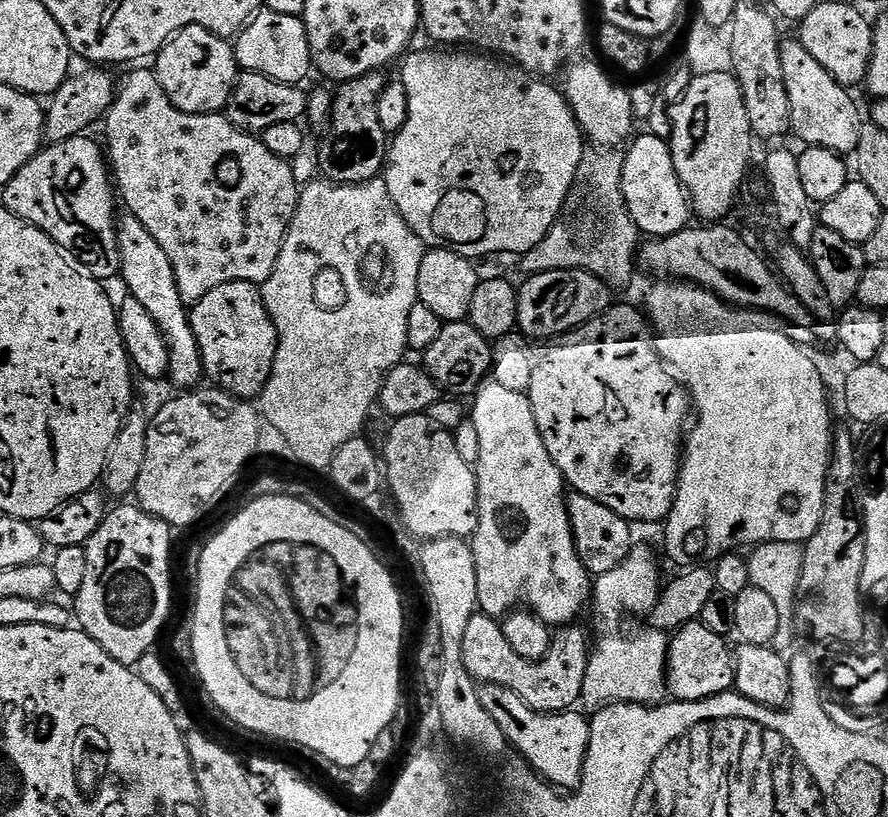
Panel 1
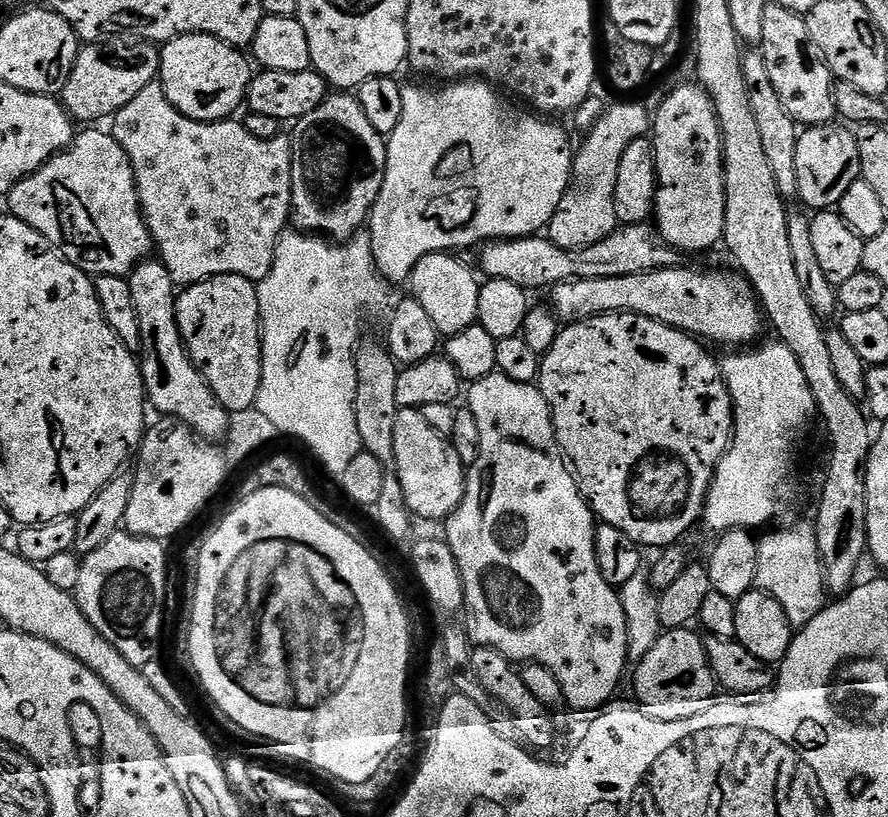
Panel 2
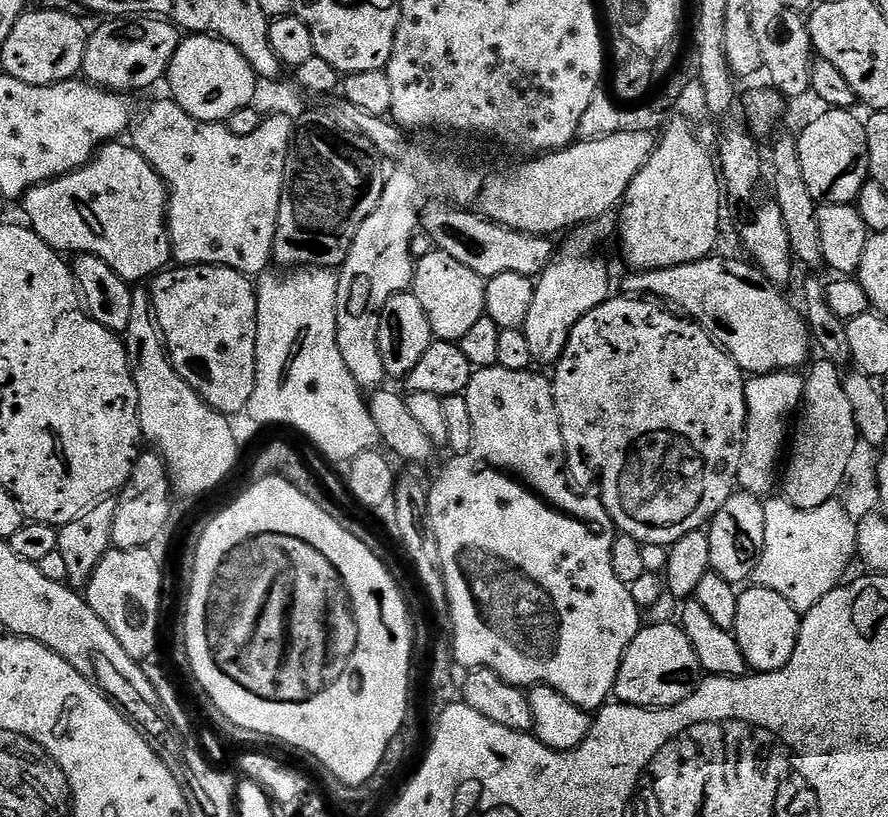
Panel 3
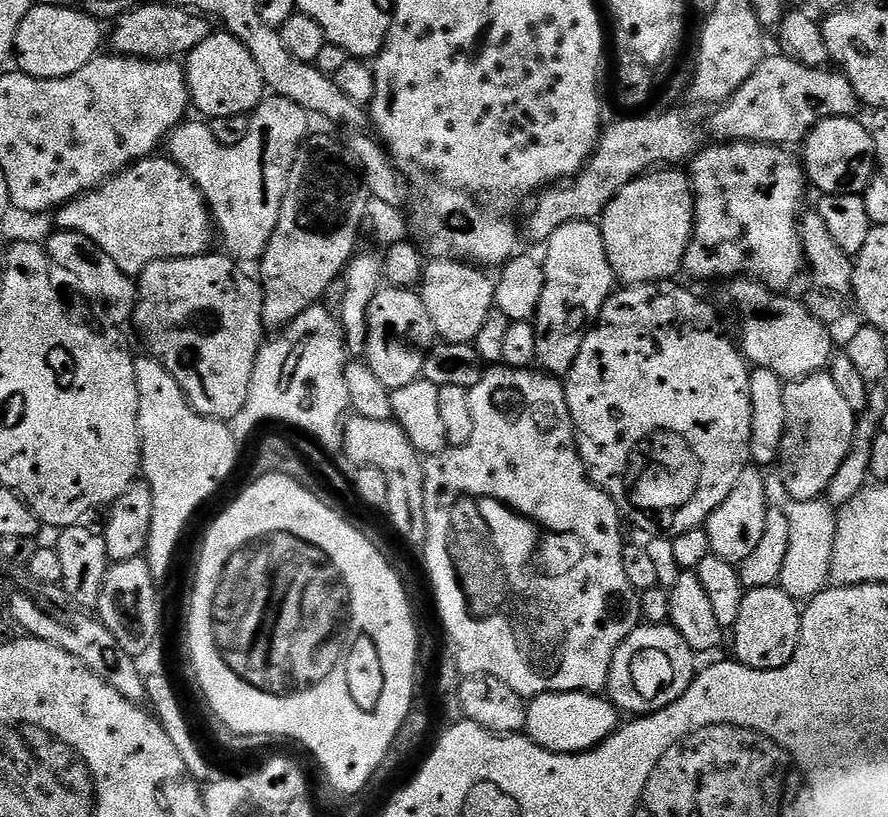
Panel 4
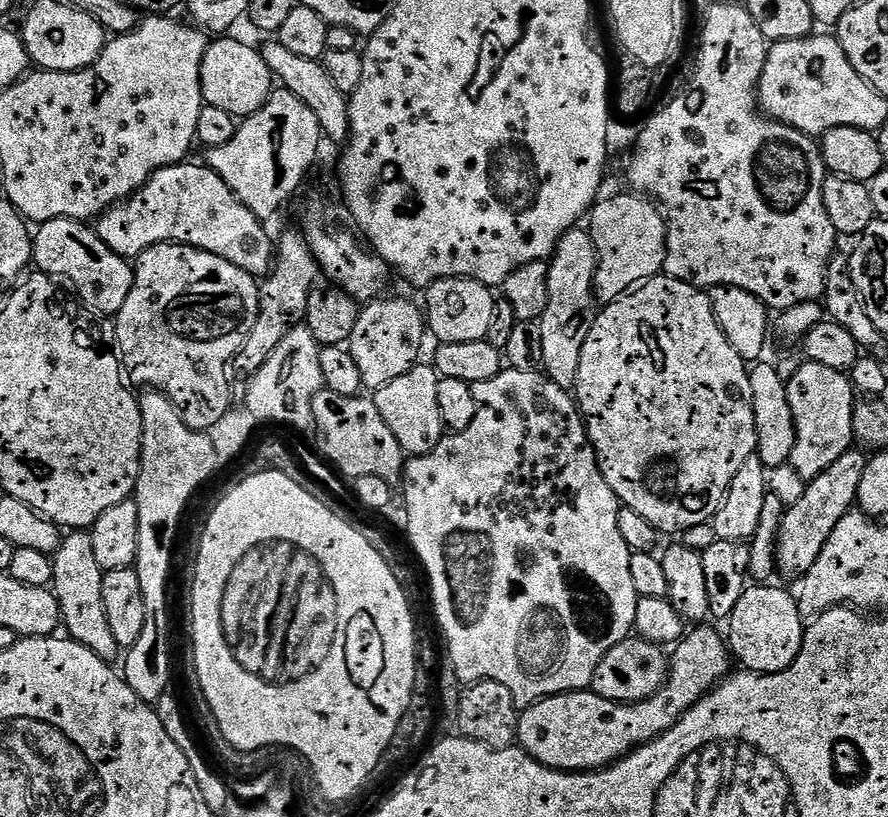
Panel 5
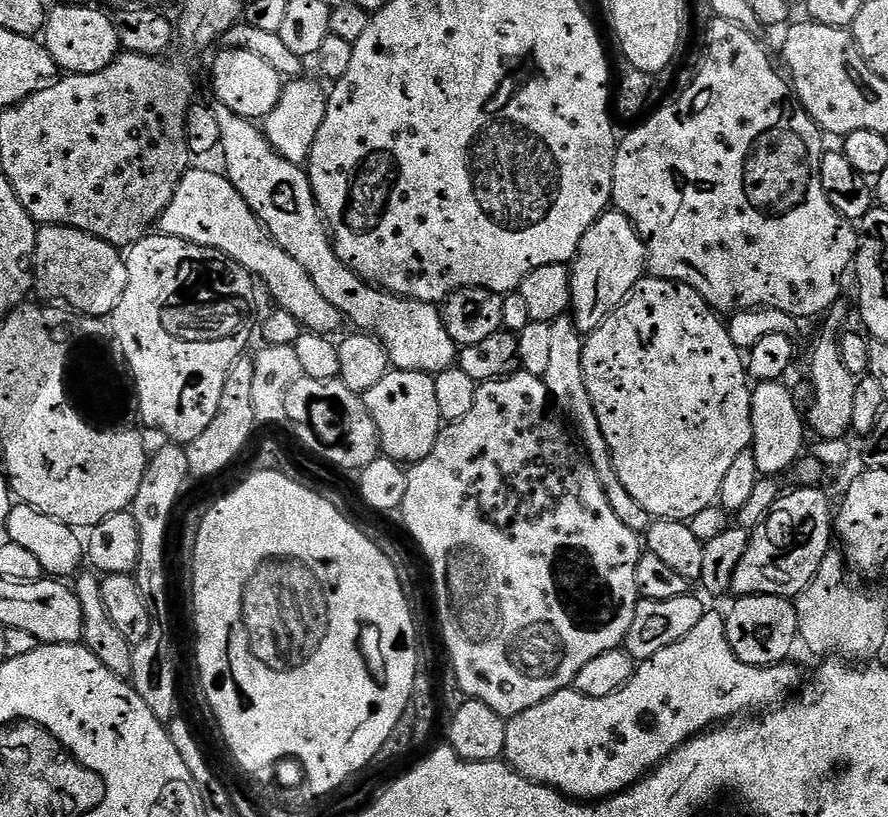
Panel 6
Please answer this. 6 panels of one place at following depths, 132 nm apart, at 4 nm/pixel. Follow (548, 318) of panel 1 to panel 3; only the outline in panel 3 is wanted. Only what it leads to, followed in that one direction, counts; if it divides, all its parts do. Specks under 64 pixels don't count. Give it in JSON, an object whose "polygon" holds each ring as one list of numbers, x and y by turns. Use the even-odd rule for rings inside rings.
{"polygon":[[720,255,669,268,652,268,649,272,633,271,624,280,628,291,625,293,636,298,669,300,664,302,702,325,745,374,761,376,767,372,803,369,809,363,808,351,813,351,814,341,801,309,797,305,795,308,780,293,781,285,766,278,755,264,747,259,727,260]]}

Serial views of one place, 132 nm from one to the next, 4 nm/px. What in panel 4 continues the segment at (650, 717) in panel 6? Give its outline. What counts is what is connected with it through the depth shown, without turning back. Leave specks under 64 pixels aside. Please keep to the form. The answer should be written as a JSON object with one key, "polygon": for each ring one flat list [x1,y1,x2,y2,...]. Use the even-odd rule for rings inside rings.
{"polygon":[[547,692,527,701,526,735,551,752,590,752,611,736,622,723,621,713,611,700,591,692]]}

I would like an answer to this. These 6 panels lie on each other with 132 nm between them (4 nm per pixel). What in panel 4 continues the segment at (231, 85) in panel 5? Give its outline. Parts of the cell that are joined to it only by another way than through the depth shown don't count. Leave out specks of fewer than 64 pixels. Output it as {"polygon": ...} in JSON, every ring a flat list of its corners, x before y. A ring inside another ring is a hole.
{"polygon":[[220,30,211,34,186,56,188,94,191,103,204,118,217,116,243,116,255,112,265,99,266,85,258,62,241,40]]}

